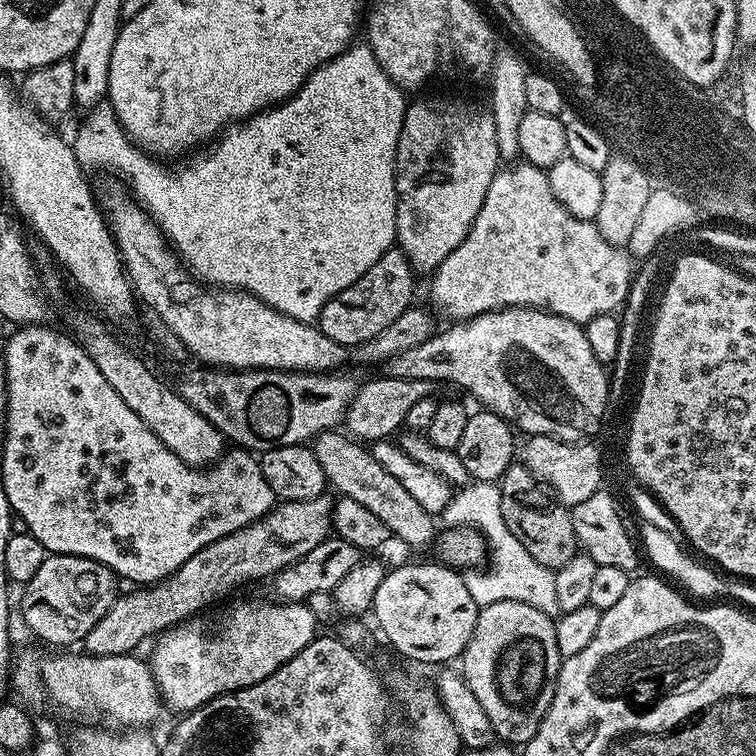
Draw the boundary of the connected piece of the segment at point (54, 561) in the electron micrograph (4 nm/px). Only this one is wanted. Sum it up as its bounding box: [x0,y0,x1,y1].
[20,554,118,645]

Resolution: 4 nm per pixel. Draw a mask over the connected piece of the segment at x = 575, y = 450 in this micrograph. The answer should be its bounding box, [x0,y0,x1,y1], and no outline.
[522,436,604,506]

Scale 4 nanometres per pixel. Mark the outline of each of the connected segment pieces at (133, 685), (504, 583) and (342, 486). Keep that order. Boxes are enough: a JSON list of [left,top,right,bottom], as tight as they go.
[[10,648,162,730],[442,482,560,617],[314,430,438,548]]

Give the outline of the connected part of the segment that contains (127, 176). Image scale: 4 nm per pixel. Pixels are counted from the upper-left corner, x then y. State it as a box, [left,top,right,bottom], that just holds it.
[71,42,406,322]

